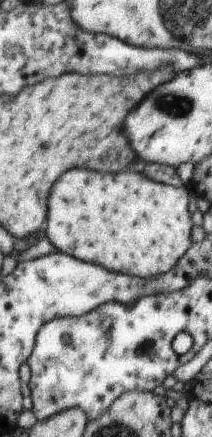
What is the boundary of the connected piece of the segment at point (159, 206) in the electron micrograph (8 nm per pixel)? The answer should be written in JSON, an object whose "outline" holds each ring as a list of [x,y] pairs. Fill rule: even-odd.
{"outline":[[[72,169],[54,183],[48,197],[46,237],[56,250],[82,261],[100,263],[110,271],[149,278],[167,271],[190,249],[193,222],[188,212],[189,186],[174,187],[145,176],[142,172],[98,173],[90,169]]]}

